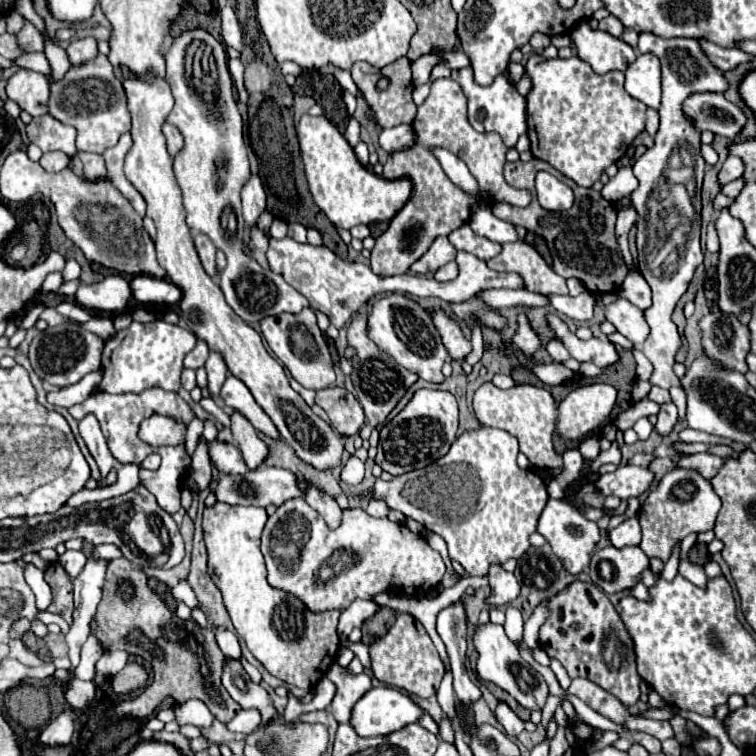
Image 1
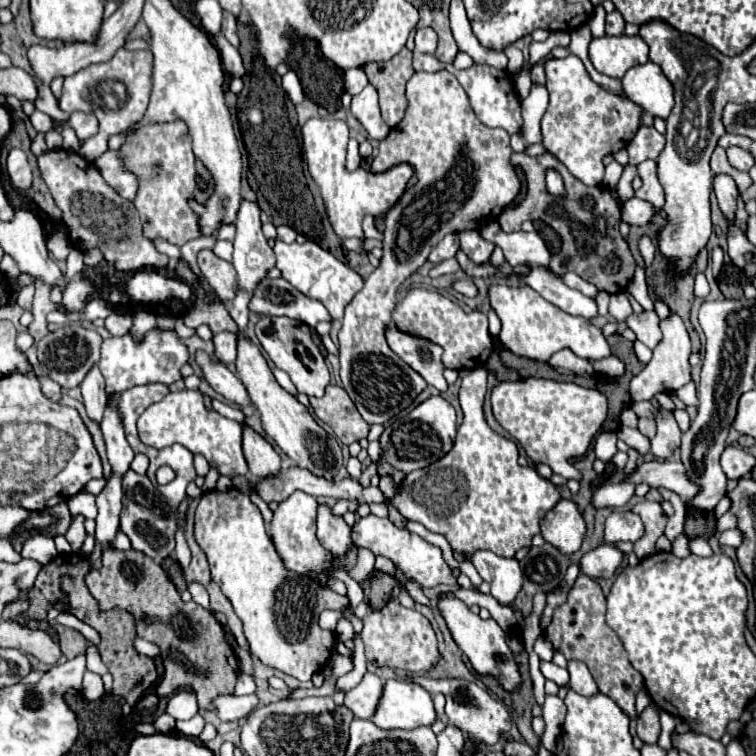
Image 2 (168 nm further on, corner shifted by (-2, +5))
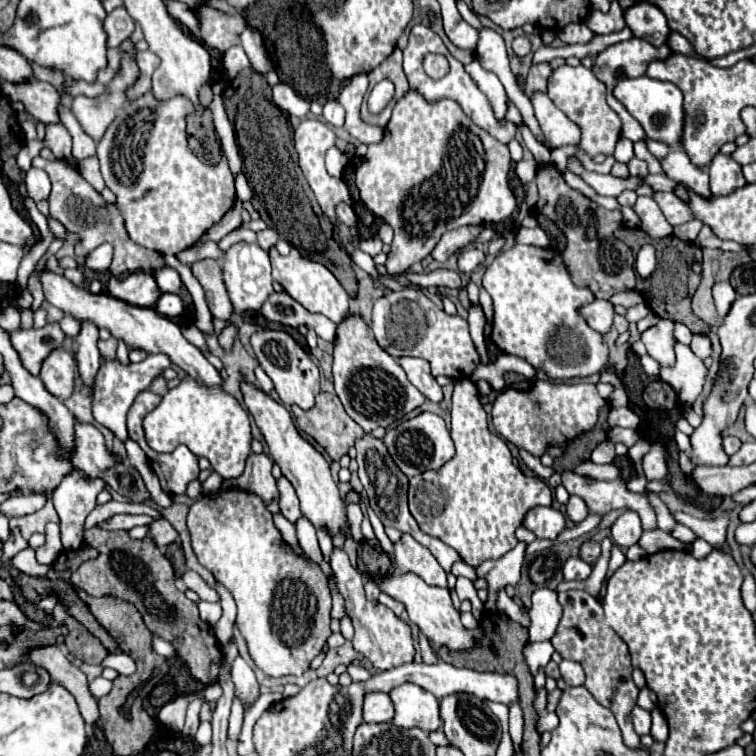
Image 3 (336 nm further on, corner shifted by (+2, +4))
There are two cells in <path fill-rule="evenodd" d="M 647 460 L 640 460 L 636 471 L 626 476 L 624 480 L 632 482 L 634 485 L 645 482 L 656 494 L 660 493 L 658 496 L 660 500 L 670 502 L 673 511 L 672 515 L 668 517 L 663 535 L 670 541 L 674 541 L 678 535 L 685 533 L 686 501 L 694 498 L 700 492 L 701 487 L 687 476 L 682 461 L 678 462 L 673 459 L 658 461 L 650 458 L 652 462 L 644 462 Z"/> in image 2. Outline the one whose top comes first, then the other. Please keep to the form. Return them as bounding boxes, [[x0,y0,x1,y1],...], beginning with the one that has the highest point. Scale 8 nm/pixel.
[[624,458,701,503],[655,487,687,541]]

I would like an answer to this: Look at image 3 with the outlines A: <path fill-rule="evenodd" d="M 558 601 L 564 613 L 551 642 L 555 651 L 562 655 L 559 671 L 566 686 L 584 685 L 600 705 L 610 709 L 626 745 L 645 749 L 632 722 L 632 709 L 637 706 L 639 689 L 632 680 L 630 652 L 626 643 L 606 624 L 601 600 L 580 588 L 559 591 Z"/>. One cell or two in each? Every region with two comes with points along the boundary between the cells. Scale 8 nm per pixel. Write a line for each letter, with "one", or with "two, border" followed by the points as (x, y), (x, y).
A: two, border (563, 659), (575, 660), (582, 667), (585, 674), (584, 684)

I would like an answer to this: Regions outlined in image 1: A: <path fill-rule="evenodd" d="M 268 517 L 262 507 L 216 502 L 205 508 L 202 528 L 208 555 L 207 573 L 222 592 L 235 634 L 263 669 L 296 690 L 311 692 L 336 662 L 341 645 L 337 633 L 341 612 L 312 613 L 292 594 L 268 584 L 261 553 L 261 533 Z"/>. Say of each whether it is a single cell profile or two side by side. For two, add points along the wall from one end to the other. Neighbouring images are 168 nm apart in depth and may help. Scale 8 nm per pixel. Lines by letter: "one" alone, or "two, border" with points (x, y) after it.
A: one

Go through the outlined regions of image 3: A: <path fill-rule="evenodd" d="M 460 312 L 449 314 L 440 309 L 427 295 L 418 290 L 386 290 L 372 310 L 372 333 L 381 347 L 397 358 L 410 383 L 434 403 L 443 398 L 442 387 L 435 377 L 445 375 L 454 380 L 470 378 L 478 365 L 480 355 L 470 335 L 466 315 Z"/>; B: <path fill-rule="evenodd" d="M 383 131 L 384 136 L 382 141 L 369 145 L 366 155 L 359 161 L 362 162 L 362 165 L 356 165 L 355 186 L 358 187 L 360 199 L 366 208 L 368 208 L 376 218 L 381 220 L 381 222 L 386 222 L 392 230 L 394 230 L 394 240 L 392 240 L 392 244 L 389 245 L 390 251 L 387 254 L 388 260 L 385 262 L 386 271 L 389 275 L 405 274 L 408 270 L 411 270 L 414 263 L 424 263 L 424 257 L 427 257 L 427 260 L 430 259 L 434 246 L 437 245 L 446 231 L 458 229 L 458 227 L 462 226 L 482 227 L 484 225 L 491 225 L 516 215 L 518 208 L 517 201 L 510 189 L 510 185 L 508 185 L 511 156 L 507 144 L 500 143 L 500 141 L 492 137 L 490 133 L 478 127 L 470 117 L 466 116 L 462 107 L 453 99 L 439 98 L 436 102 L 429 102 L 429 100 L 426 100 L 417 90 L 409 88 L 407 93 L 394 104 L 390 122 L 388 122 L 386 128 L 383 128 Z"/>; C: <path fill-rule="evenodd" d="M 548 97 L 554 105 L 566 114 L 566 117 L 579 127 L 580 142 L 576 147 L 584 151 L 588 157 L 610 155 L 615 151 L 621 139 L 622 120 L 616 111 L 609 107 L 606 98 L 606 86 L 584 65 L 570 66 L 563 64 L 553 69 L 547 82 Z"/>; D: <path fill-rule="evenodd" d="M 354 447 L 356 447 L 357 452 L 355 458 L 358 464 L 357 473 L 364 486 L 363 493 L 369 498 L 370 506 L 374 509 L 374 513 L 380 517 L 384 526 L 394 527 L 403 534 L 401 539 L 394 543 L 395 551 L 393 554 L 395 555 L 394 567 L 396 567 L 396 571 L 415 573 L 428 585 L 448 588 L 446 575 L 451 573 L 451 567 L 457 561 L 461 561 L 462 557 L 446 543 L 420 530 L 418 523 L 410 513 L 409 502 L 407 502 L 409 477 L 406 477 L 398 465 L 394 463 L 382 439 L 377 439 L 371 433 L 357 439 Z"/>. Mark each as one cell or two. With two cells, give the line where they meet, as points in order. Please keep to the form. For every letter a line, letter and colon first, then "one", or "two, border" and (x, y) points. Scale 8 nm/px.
A: two, border (396, 357), (409, 355), (425, 358), (434, 377)
B: one
C: one
D: two, border (403, 534), (410, 534), (423, 544), (446, 574)

